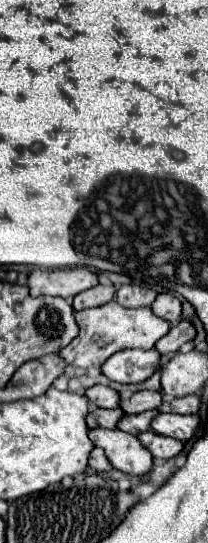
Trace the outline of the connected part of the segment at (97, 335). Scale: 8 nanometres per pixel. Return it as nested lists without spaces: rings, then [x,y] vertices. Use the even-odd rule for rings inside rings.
[[[116,300],[98,308],[80,310],[74,316],[80,326],[80,334],[66,348],[60,350],[60,356],[68,364],[80,366],[80,368],[90,368],[90,366],[100,368],[114,352],[120,352],[126,348],[150,350],[170,330],[170,324],[164,318],[158,318],[150,308],[130,310],[130,308],[120,306]]]

